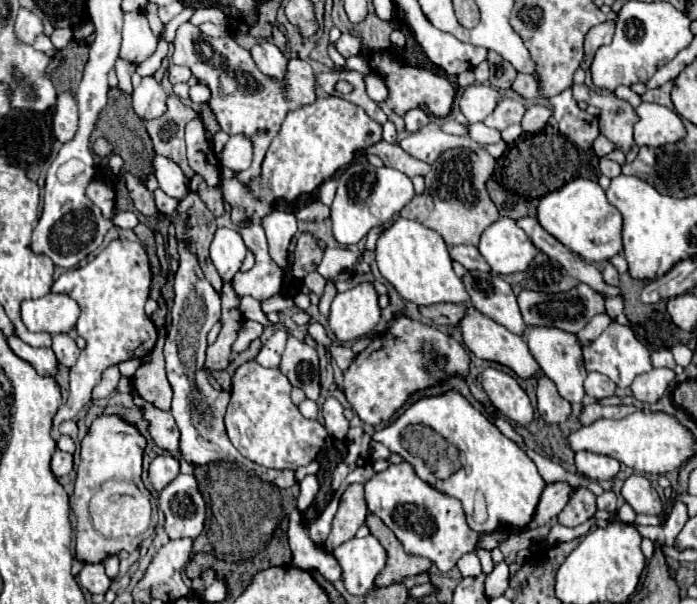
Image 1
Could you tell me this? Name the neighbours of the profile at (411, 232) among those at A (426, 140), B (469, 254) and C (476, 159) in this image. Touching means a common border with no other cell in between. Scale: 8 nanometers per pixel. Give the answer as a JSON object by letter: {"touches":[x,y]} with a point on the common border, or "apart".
{"A":"apart","B":{"touches":[449,254]},"C":{"touches":[427,228]}}

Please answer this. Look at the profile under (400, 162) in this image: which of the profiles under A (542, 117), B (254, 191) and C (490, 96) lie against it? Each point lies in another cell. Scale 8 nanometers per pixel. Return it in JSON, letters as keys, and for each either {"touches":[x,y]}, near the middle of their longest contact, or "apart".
{"A":"apart","B":{"touches":[373,144]},"C":"apart"}

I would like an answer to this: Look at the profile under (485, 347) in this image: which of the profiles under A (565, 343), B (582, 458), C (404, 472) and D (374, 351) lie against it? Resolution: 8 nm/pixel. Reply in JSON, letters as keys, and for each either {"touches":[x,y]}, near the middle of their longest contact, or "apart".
{"A":{"touches":[533,356]},"B":"apart","C":"apart","D":{"touches":[466,349]}}

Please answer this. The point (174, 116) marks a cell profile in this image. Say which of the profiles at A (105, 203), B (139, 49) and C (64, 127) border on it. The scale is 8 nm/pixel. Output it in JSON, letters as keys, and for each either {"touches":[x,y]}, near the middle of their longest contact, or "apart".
{"A":"apart","B":"apart","C":"apart"}

